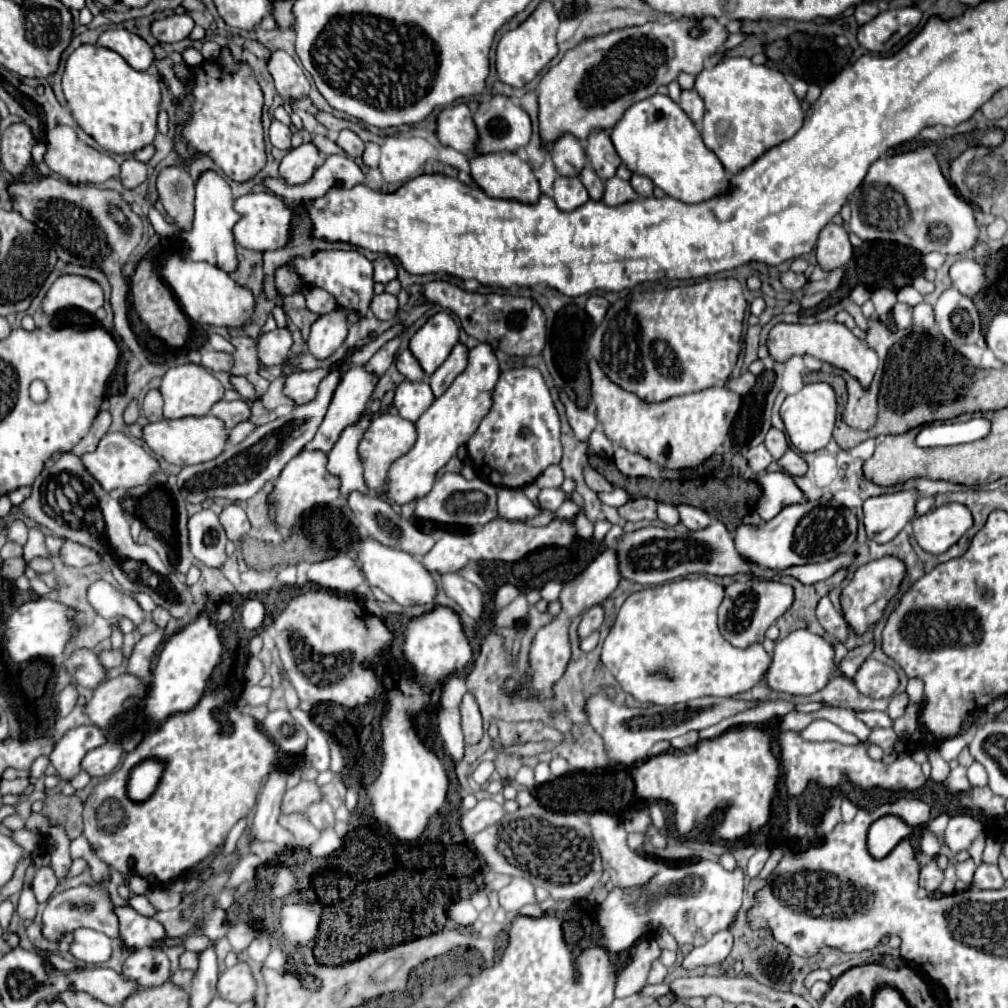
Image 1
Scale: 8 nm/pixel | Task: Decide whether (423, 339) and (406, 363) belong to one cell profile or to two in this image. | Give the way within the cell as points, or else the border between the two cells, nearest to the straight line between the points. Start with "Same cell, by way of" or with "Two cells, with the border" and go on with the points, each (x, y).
Two cells, with the border (406, 346), (417, 358), (427, 377)

